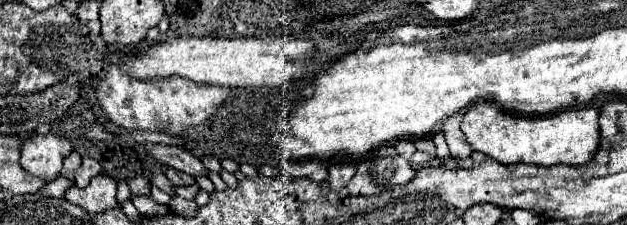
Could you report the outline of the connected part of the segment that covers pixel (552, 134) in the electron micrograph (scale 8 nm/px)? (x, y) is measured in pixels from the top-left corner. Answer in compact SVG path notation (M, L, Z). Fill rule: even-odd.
M487 101L475 103L463 117L461 129L473 151L481 151L487 157L509 165L509 163L531 163L531 165L583 165L599 149L599 113L591 107L567 109L547 117L519 117L503 113L499 107Z

